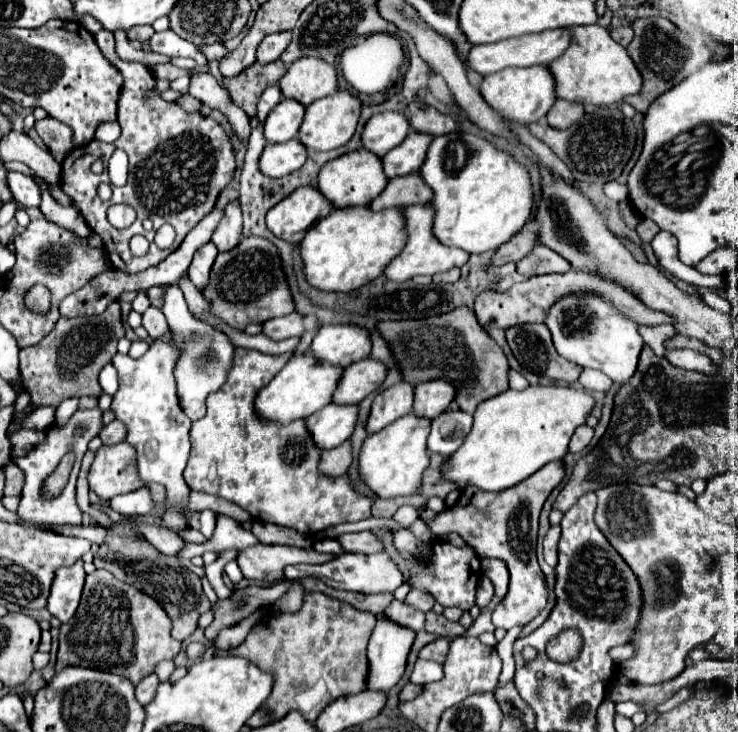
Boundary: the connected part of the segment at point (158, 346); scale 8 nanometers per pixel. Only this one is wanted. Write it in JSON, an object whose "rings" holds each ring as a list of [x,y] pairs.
{"rings":[[[170,332],[164,334],[162,338],[154,340],[150,350],[138,360],[124,356],[124,354],[116,354],[112,358],[112,364],[118,370],[120,388],[112,398],[110,410],[114,412],[116,420],[120,420],[126,426],[126,442],[132,444],[138,452],[138,474],[140,474],[144,486],[134,492],[128,492],[124,496],[112,498],[110,506],[120,514],[134,514],[134,516],[150,514],[156,508],[156,504],[154,504],[154,500],[150,496],[150,488],[146,484],[156,482],[166,488],[164,510],[170,510],[170,508],[178,510],[192,528],[200,530],[206,538],[210,538],[214,532],[214,526],[216,526],[216,514],[208,512],[208,510],[200,510],[200,512],[188,510],[190,490],[184,482],[182,472],[184,472],[188,456],[190,456],[188,432],[190,432],[192,420],[188,420],[188,416],[184,414],[184,410],[178,404],[176,382],[174,382],[174,374],[172,374],[178,352],[168,342],[170,342]]]}

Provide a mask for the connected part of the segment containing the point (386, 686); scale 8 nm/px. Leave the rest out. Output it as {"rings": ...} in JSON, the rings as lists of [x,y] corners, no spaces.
{"rings":[[[384,614],[378,616],[378,624],[368,644],[368,690],[388,692],[402,678],[412,642],[414,632],[410,628],[392,624]]]}

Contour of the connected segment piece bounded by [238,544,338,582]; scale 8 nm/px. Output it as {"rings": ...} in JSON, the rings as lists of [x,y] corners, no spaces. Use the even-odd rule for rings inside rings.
{"rings":[[[256,544],[246,548],[238,554],[240,570],[246,578],[262,580],[262,582],[276,582],[284,578],[284,568],[290,564],[322,564],[328,560],[338,558],[336,554],[318,554],[316,550],[300,550],[290,546],[268,546]]]}

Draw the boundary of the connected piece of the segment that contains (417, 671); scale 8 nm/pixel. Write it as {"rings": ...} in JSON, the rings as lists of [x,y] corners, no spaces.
{"rings":[[[416,660],[410,682],[414,684],[428,684],[442,678],[442,664],[428,662],[428,660]]]}

